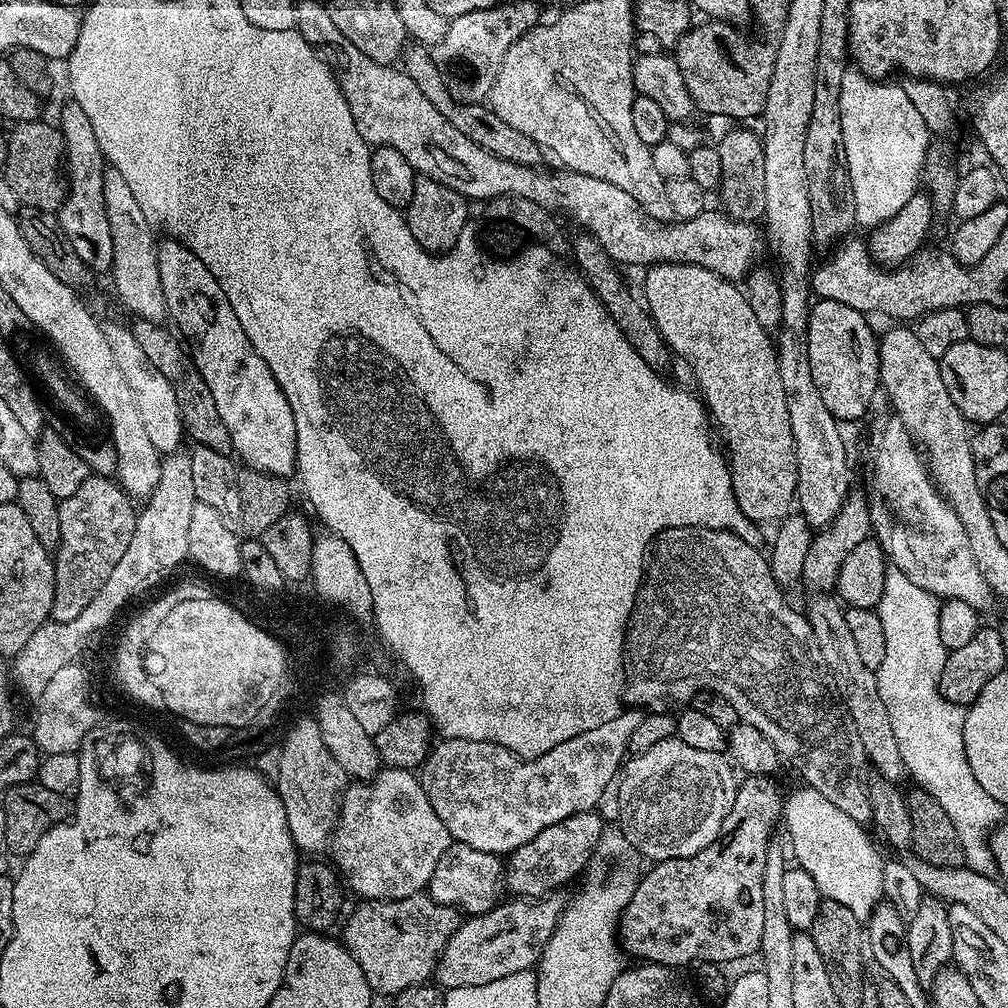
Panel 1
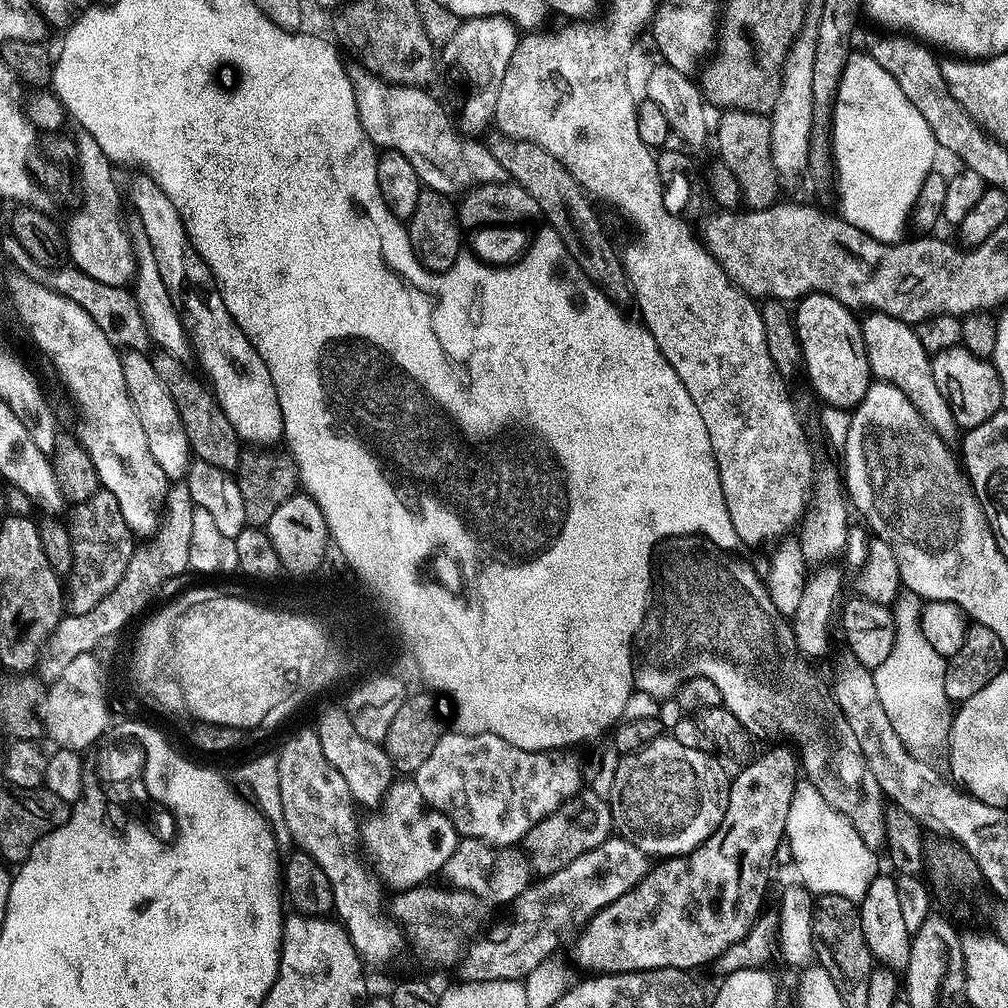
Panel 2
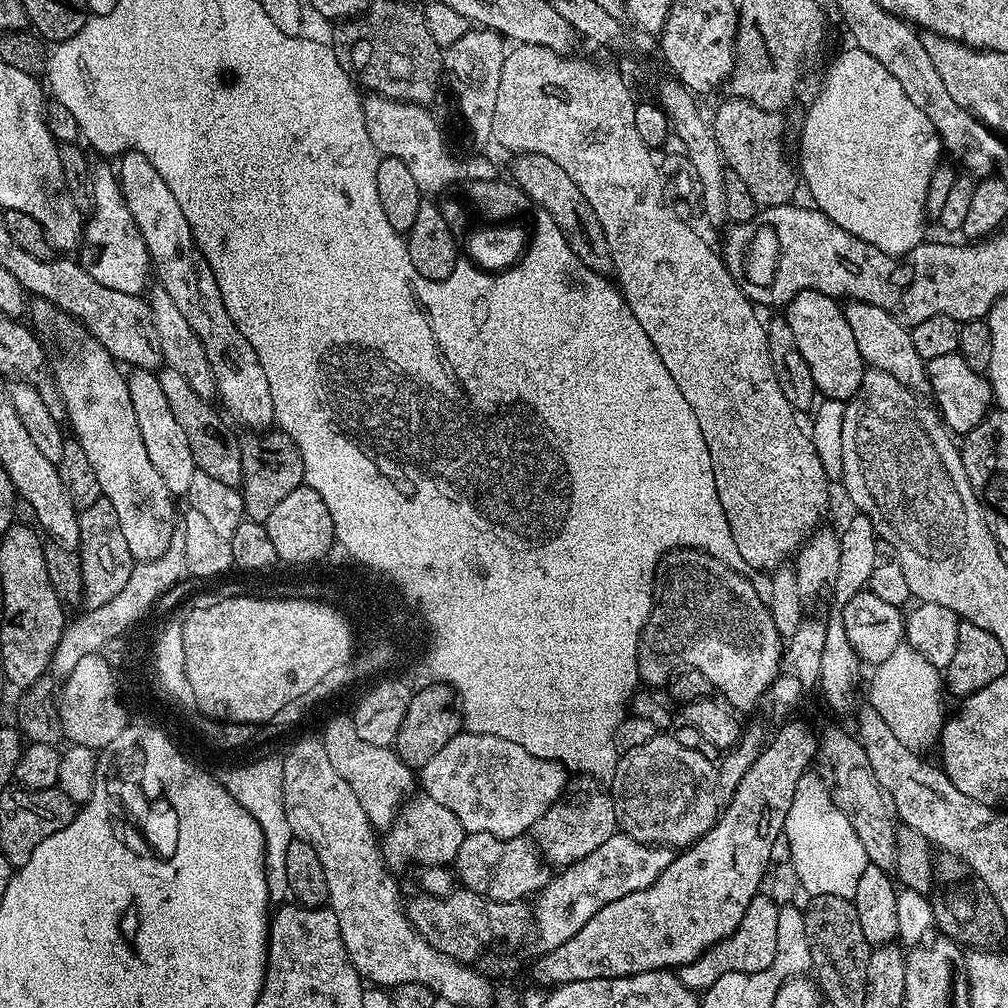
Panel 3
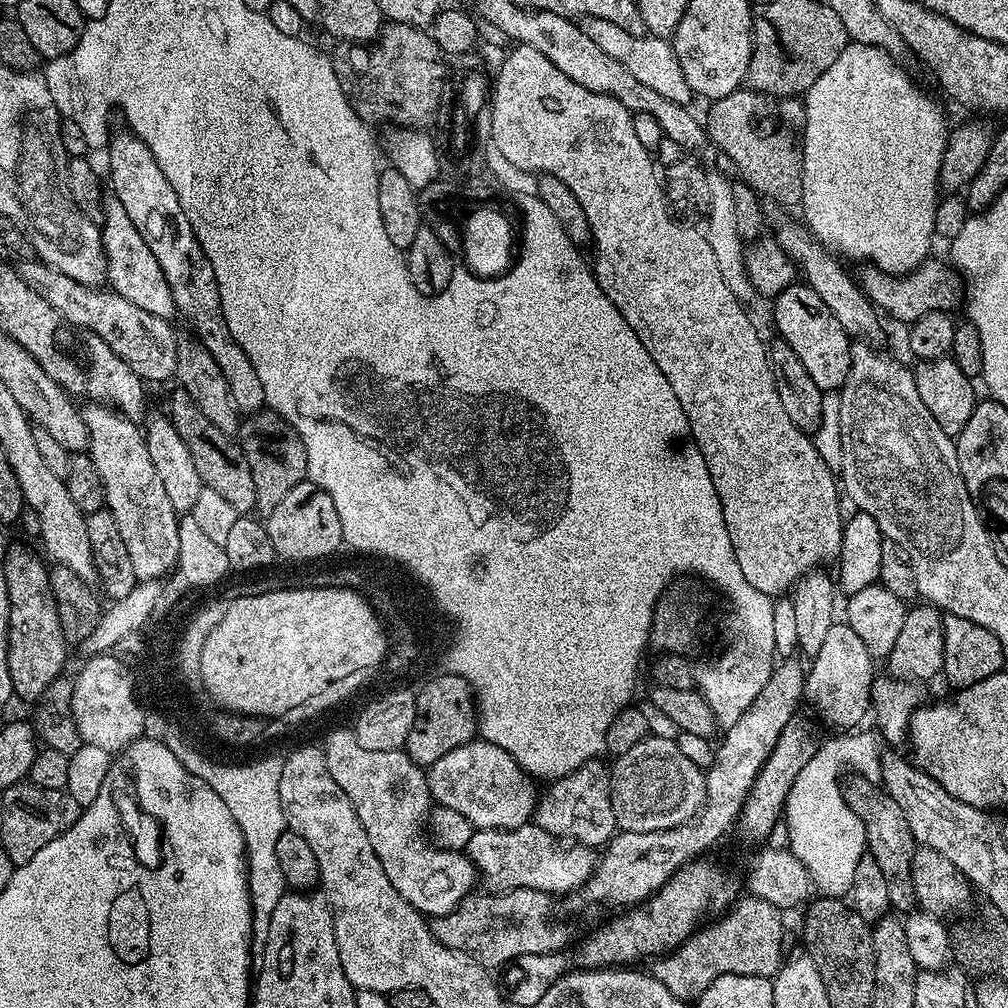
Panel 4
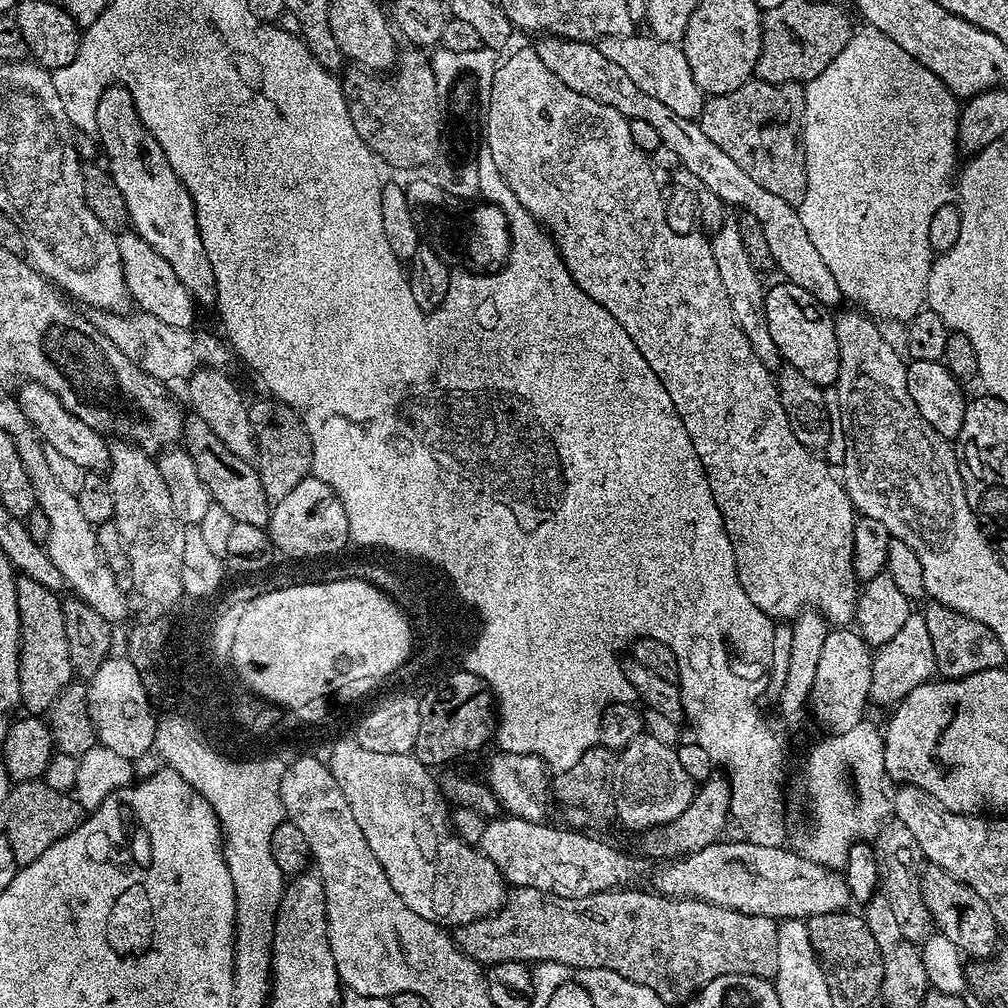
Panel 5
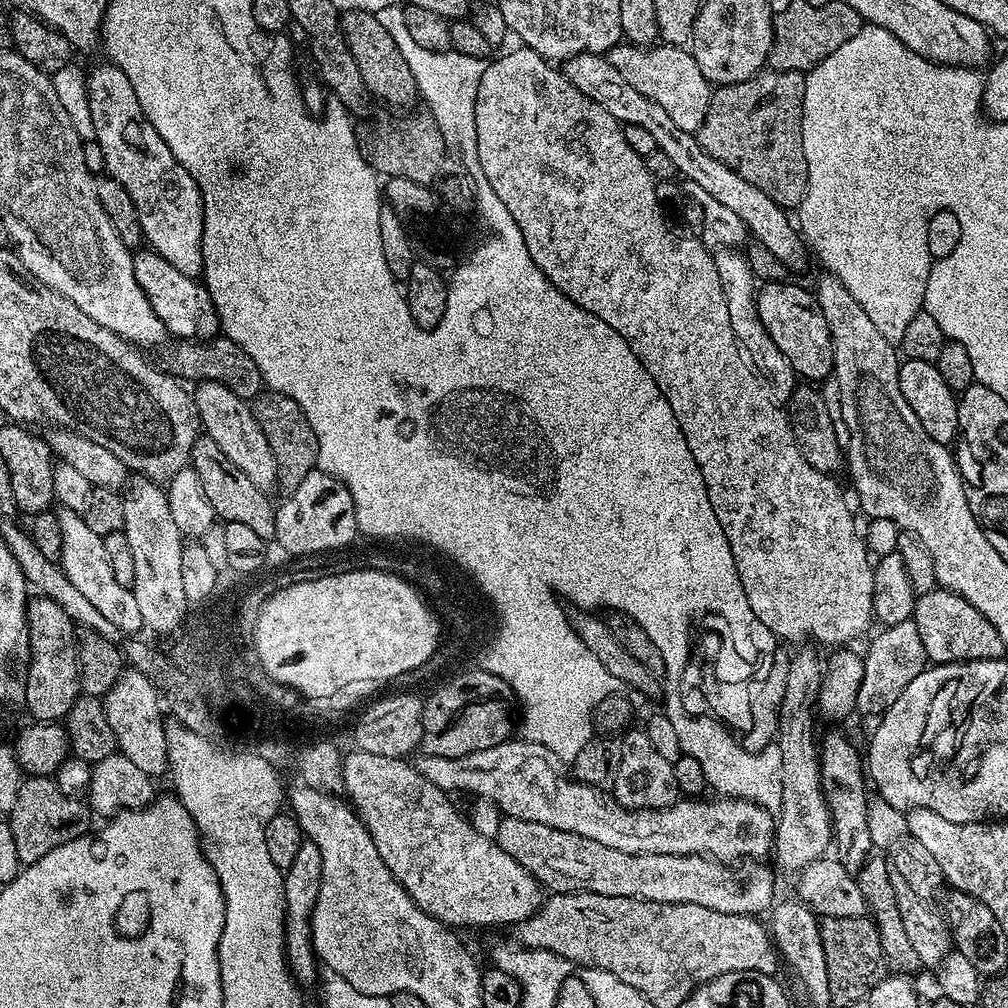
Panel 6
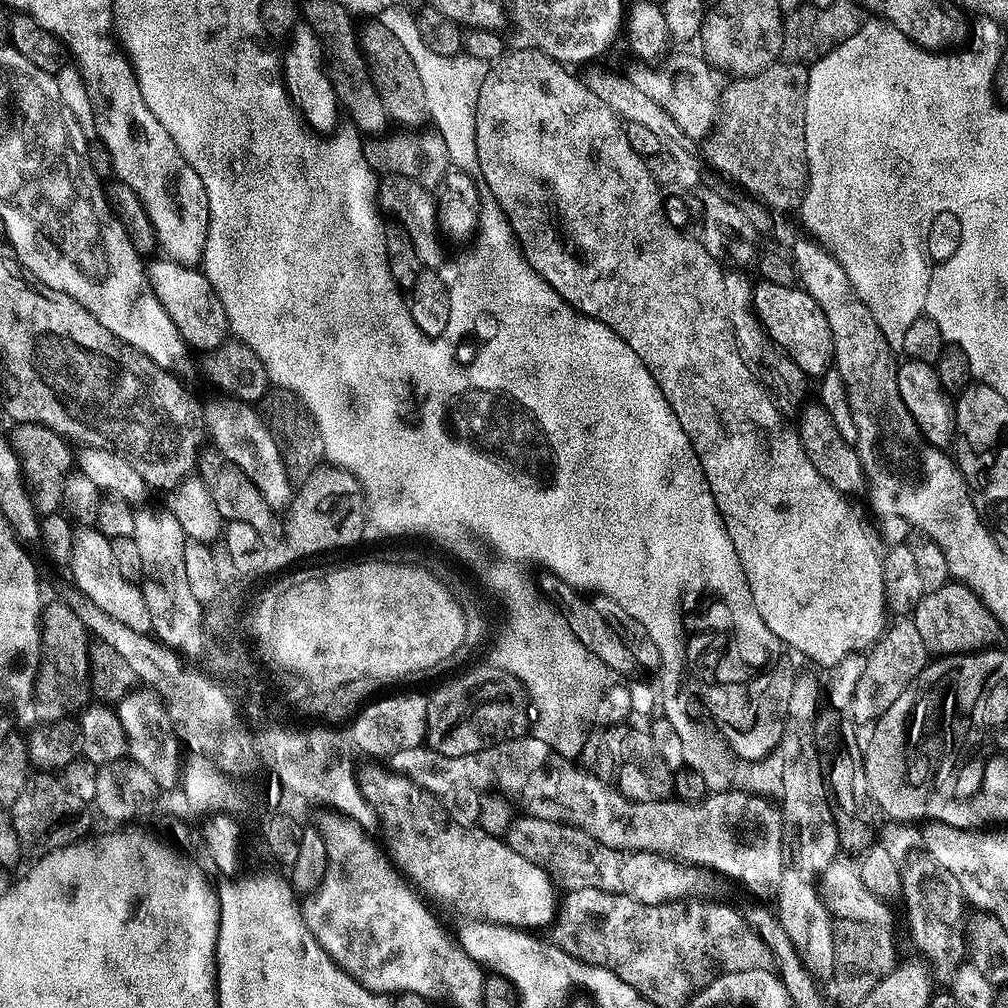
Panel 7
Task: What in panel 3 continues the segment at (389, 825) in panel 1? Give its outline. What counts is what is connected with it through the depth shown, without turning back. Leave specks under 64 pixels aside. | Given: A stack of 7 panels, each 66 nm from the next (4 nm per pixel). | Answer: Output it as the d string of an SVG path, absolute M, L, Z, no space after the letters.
M412 794L400 805L389 828L382 836L382 855L389 865L395 866L405 860L408 864L424 864L425 869L448 866L458 854L466 835L462 823L445 806L434 802L425 794Z

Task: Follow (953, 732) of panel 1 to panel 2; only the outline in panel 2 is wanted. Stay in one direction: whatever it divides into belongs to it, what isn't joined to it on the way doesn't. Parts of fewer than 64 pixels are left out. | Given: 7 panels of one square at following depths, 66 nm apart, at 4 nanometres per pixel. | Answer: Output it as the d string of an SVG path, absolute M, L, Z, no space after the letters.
M907 590L901 591L891 605L892 617L896 633L894 634L894 650L890 650L890 658L882 662L872 673L874 686L878 686L878 702L882 702L882 710L886 710L886 718L894 726L894 734L902 738L902 742L908 747L909 752L926 754L924 752L936 752L943 749L949 743L952 733L952 718L954 715L953 701L949 700L944 689L944 679L948 665L945 657L934 650L934 646L926 640L922 623L922 601L920 597Z

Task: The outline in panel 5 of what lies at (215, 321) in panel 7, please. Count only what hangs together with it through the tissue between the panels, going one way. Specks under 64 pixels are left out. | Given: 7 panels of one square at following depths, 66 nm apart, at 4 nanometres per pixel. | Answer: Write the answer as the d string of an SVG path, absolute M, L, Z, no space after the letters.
M135 230L119 233L116 241L118 254L124 271L124 281L128 287L131 303L141 312L149 312L154 318L166 322L166 326L191 329L196 320L198 305L184 286L178 282L170 262L150 246Z

